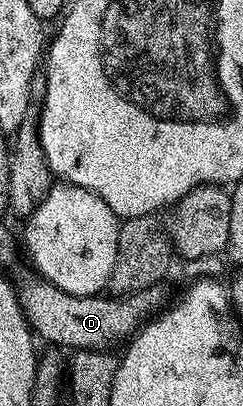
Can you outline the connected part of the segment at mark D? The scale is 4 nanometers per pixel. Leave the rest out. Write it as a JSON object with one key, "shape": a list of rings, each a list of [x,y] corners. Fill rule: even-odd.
{"shape":[[[34,277],[22,285],[22,309],[26,312],[29,328],[39,338],[55,341],[58,345],[71,345],[71,350],[111,348],[113,341],[125,342],[134,336],[143,324],[149,322],[167,304],[165,288],[154,285],[151,289],[131,292],[123,301],[107,295],[78,297],[61,284],[41,281]],[[162,305],[162,306],[161,306]],[[42,336],[42,337],[41,337]]]}

